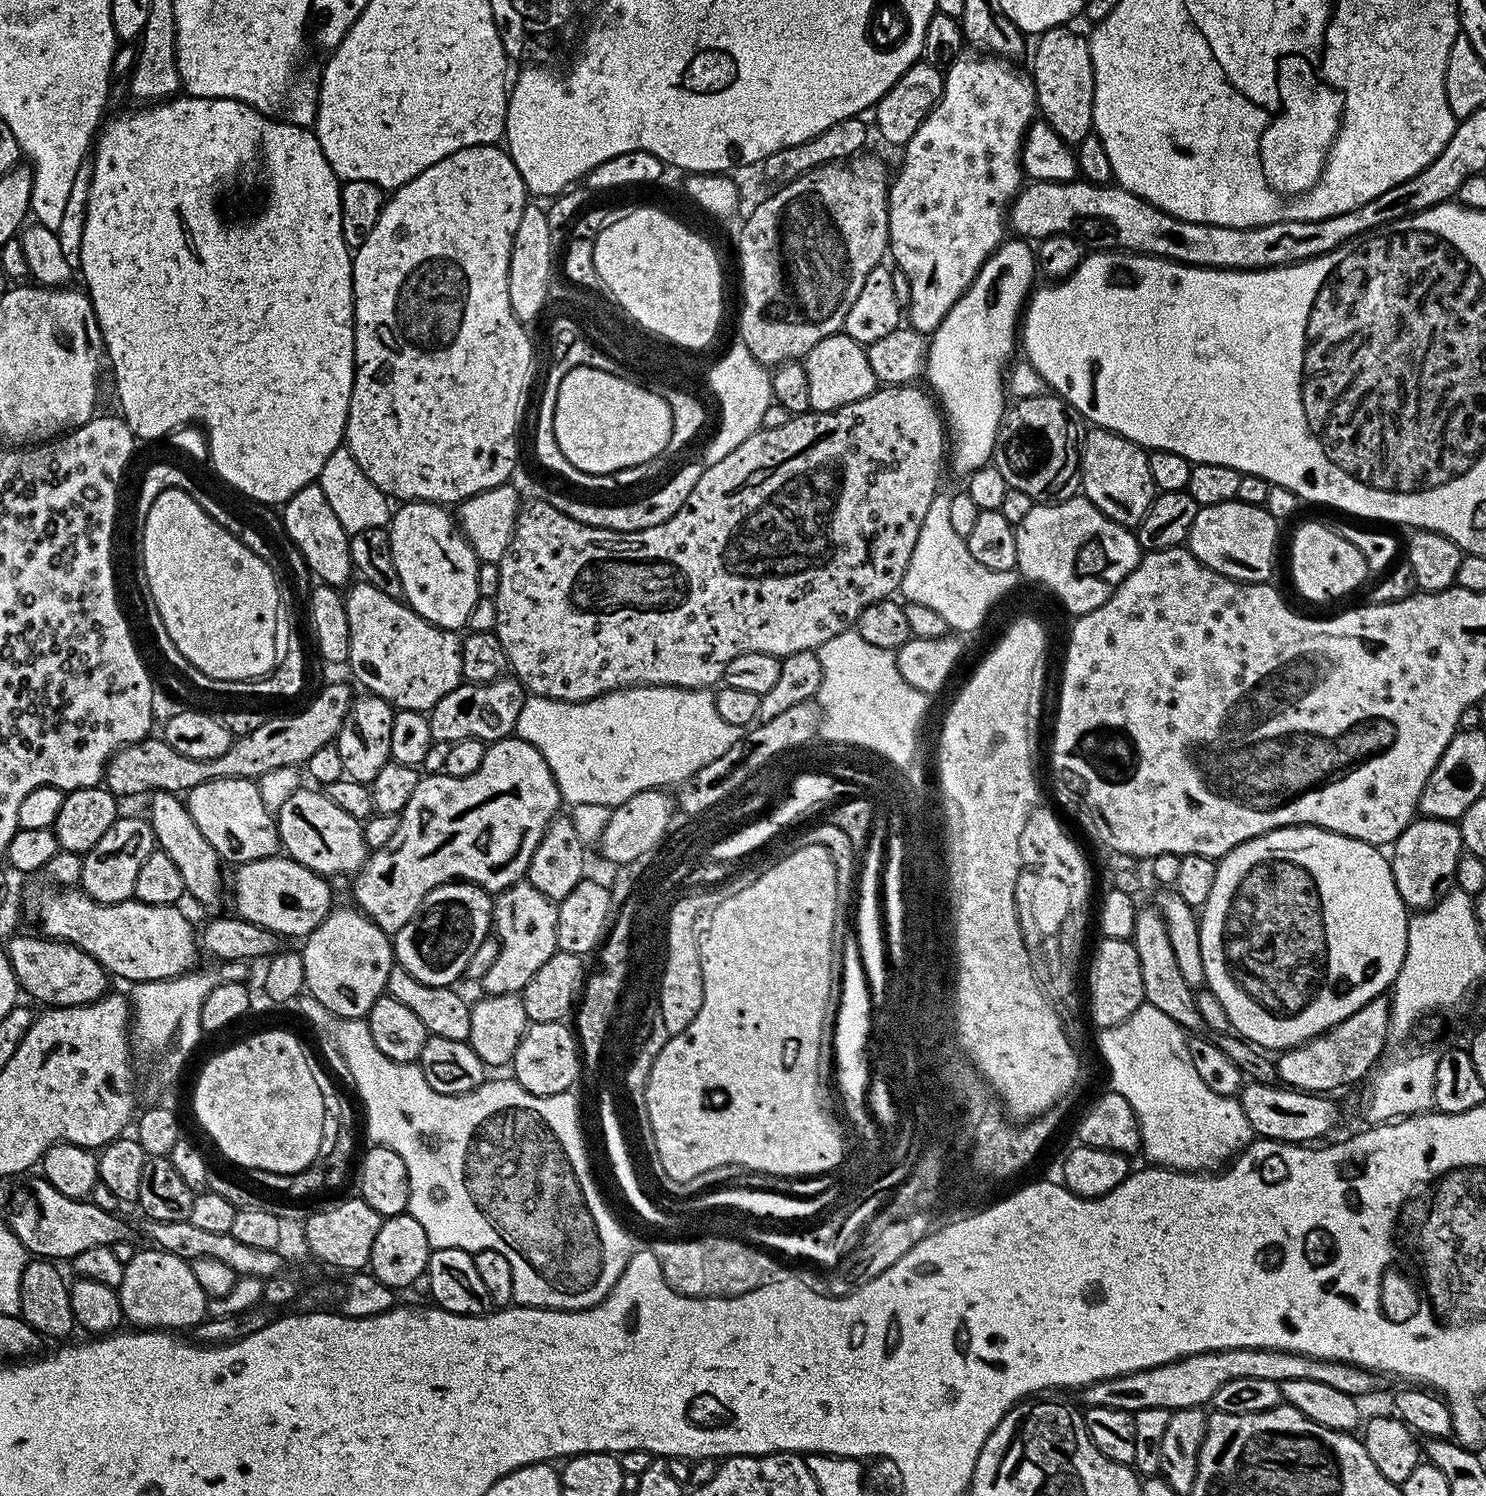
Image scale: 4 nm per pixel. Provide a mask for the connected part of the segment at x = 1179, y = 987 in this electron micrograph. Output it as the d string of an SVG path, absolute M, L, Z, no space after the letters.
M1141 907L1137 911L1131 942L1134 950L1138 950L1138 966L1142 966L1142 990L1146 1003L1155 1006L1162 1014L1169 1015L1186 1032L1203 1029L1202 1016L1196 1008L1194 989L1186 986L1186 978L1182 978L1178 961L1174 958L1174 950L1170 947L1170 934L1166 934L1166 922L1159 907Z

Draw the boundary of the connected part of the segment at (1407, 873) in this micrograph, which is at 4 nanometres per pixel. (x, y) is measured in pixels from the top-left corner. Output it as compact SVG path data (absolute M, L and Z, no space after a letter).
M1427 818L1413 819L1412 823L1406 826L1406 830L1402 830L1402 834L1390 848L1394 886L1398 886L1398 894L1402 898L1405 908L1409 910L1433 908L1454 887L1458 858L1463 851L1465 851L1465 846L1460 837L1460 830L1453 821L1429 820Z

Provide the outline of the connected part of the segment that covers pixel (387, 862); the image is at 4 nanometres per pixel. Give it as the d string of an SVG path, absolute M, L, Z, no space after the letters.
M515 734L506 736L503 740L491 741L485 747L482 766L478 766L478 770L474 770L474 774L466 774L466 778L454 778L443 774L421 775L414 795L410 797L410 802L406 802L406 806L400 812L398 830L394 830L390 842L386 842L386 846L375 849L364 861L364 867L355 873L353 880L356 881L352 884L352 896L356 899L355 907L384 932L394 934L398 930L402 930L402 926L406 926L406 922L410 922L410 918L414 918L414 914L420 908L420 903L426 898L426 894L430 894L438 886L453 882L467 882L476 884L489 894L499 894L510 885L521 883L527 877L530 858L534 858L534 850L538 850L538 842L542 842L542 834L546 834L550 822L555 820L561 811L560 804L562 805L562 797L556 785L556 779L550 774L548 763L542 758L539 750L530 746L530 742L520 739Z

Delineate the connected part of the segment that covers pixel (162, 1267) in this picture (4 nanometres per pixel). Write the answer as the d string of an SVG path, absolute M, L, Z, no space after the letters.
M155 1246L137 1251L136 1257L124 1265L118 1291L124 1320L140 1330L191 1330L205 1319L208 1310L209 1298L198 1286L191 1263Z

